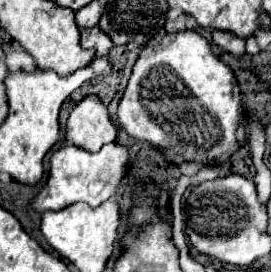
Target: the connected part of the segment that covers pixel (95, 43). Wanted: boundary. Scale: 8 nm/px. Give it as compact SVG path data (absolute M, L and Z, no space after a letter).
M92 27L92 29L80 29L80 35L82 35L82 47L86 49L96 49L96 55L106 55L112 47L112 39L100 31L100 27Z

